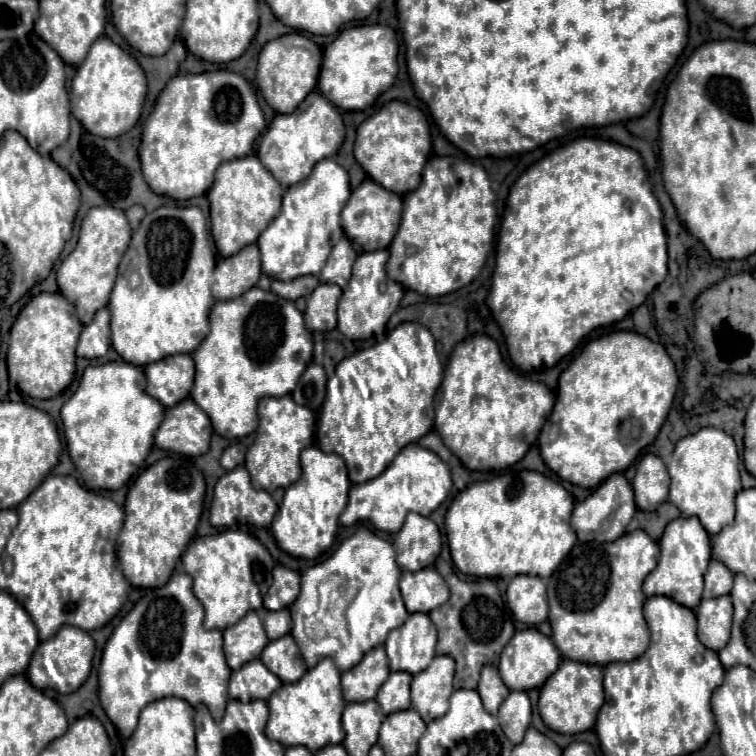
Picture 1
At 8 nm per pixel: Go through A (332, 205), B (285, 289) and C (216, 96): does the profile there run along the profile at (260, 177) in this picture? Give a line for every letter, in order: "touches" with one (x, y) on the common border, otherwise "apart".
A: touches (273, 218)
B: apart
C: touches (232, 158)

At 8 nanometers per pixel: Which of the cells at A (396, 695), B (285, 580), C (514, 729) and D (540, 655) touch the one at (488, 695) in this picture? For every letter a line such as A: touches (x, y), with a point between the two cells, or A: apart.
A: apart
B: apart
C: touches (502, 703)
D: touches (502, 680)

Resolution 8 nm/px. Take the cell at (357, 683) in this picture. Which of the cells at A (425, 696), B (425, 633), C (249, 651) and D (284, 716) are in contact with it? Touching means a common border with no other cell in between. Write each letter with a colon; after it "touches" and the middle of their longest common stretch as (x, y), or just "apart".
A: apart
B: touches (387, 657)
C: apart
D: touches (341, 687)

